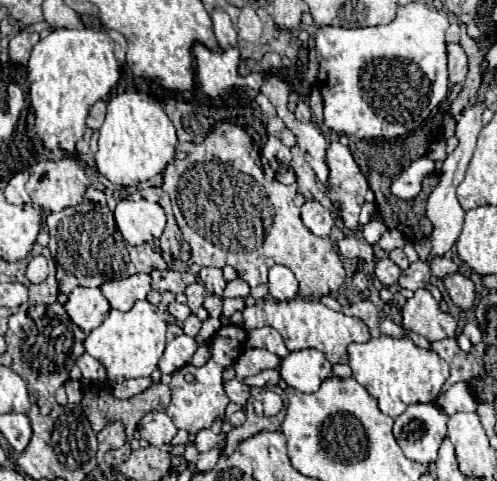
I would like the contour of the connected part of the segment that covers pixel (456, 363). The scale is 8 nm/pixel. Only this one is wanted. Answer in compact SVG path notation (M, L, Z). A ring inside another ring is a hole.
M403 328L403 334L405 334L407 338L411 338L417 346L429 348L429 350L437 352L437 354L451 366L451 378L445 382L443 390L451 388L451 386L453 386L455 382L459 382L459 380L469 382L471 378L479 376L479 362L477 362L477 358L475 358L473 354L465 354L465 352L457 346L455 338L445 338L445 340L439 340L439 342L433 342L433 344L431 344L431 342L427 342L423 336L419 336L419 334L415 334L415 332L409 332L407 328Z

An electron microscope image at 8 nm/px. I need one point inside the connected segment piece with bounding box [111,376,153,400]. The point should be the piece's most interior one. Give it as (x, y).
(129, 388)

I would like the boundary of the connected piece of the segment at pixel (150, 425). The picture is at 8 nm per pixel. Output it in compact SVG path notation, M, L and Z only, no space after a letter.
M149 412L139 422L141 438L145 438L153 446L165 446L177 434L175 424L165 412Z

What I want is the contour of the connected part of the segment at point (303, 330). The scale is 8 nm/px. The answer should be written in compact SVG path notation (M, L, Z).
M267 298L259 302L249 302L243 310L243 318L245 318L243 326L247 330L259 326L273 326L283 336L285 346L289 350L315 348L321 350L331 364L347 364L347 346L353 342L367 342L371 338L369 328L361 318L335 312L317 298L299 298L289 302L277 302L273 298Z

